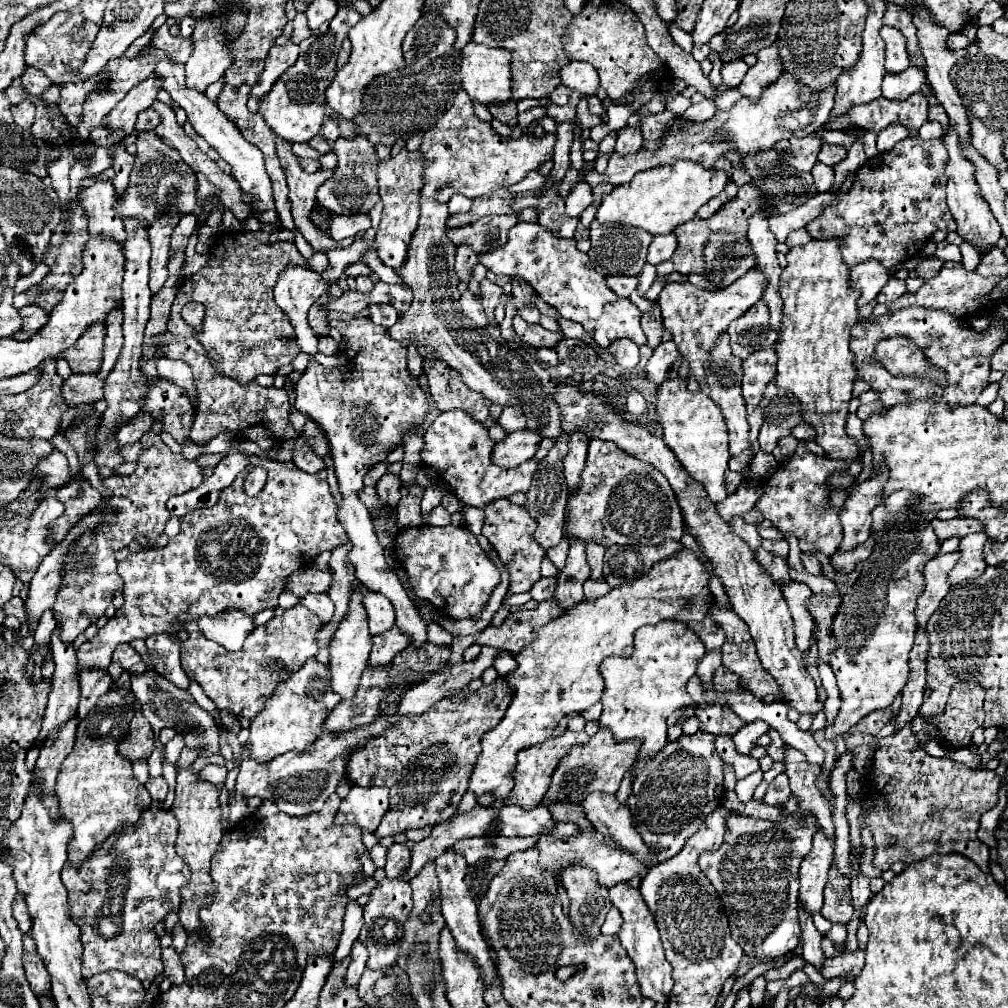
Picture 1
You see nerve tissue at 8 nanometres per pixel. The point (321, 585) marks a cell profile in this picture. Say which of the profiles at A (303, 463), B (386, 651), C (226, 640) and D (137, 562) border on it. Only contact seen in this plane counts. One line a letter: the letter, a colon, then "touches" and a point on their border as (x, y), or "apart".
A: apart
B: apart
C: apart
D: touches (294, 571)

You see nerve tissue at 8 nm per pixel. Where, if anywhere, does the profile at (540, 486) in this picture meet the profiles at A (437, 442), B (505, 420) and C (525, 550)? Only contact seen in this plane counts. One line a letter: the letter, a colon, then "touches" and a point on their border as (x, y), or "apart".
A: touches (532, 477)
B: apart
C: touches (535, 529)

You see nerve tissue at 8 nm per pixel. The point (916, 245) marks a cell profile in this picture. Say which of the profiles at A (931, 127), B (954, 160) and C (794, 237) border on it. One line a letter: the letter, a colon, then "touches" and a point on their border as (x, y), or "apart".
A: touches (927, 139)
B: touches (945, 185)
C: touches (808, 233)

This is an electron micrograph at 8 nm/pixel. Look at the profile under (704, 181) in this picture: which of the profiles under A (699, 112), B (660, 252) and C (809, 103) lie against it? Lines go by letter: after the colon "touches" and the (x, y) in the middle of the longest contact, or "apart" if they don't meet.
A: apart
B: touches (663, 234)
C: touches (665, 164)

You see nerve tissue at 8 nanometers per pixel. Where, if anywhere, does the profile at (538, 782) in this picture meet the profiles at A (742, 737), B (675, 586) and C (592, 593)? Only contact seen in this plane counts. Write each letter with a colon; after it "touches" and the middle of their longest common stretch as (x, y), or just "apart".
A: apart
B: touches (516, 763)
C: apart

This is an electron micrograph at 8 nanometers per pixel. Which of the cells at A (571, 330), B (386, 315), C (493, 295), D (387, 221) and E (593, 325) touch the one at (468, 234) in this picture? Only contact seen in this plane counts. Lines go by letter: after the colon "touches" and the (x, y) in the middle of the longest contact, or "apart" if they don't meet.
A: apart
B: apart
C: apart
D: apart
E: touches (502, 245)

